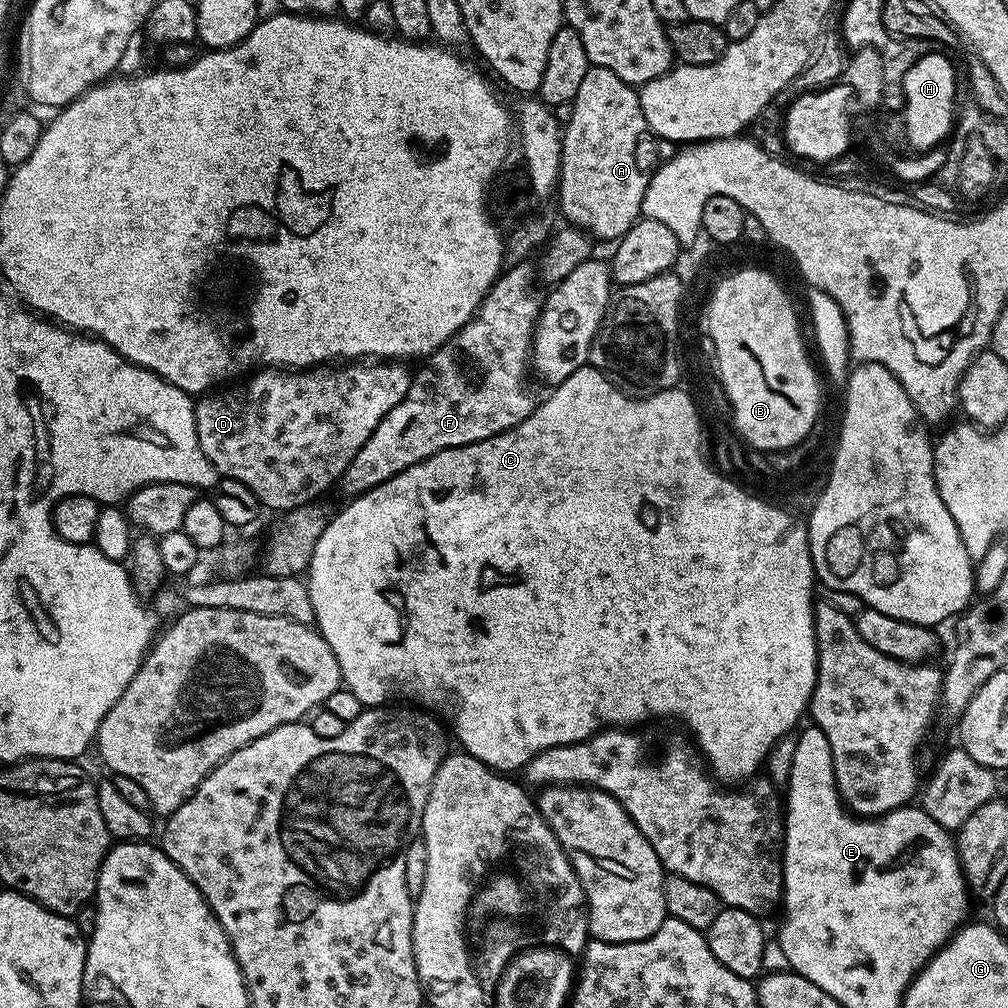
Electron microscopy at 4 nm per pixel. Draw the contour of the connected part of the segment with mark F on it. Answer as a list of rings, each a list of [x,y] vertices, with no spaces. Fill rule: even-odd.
[[[528,262],[509,267],[494,281],[472,320],[466,322],[462,330],[458,330],[437,352],[423,361],[424,369],[413,375],[410,390],[406,390],[402,402],[398,402],[398,406],[394,406],[394,410],[390,410],[390,414],[378,422],[374,434],[370,434],[362,450],[354,454],[348,469],[338,481],[338,488],[345,492],[345,497],[355,498],[374,486],[385,484],[402,470],[430,458],[435,452],[482,442],[517,428],[532,413],[538,400],[532,397],[528,372],[530,376],[532,335],[542,307],[542,292],[536,289],[536,284],[537,269]]]

